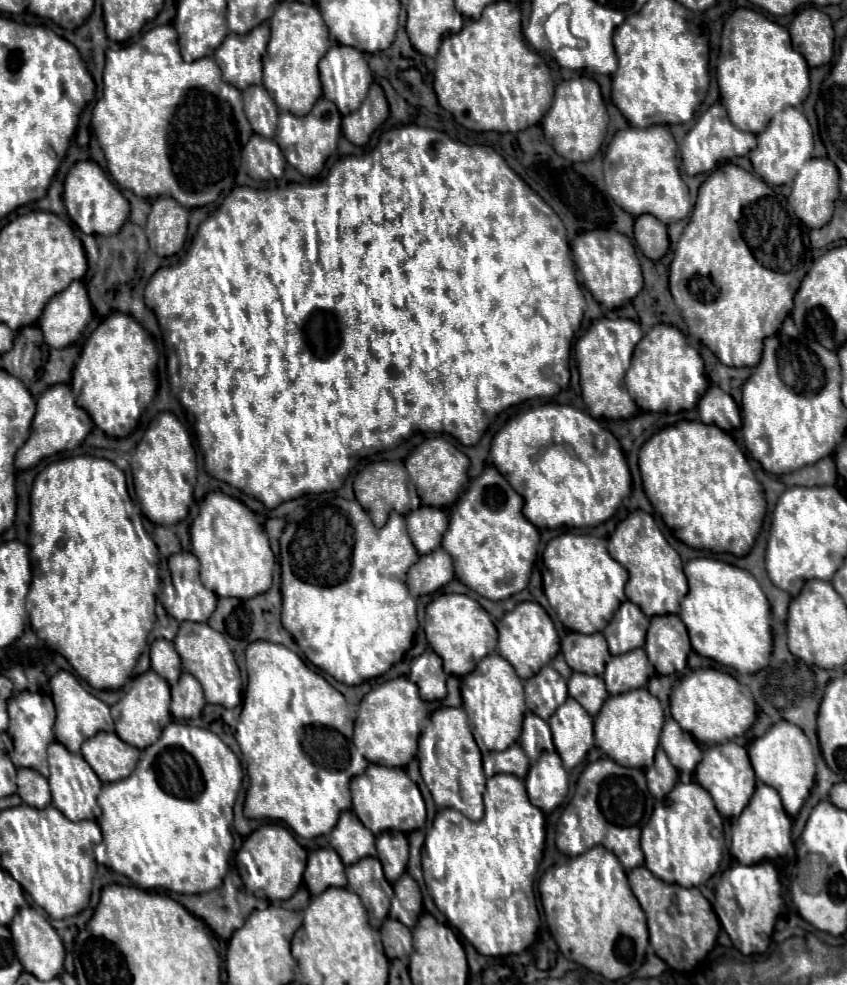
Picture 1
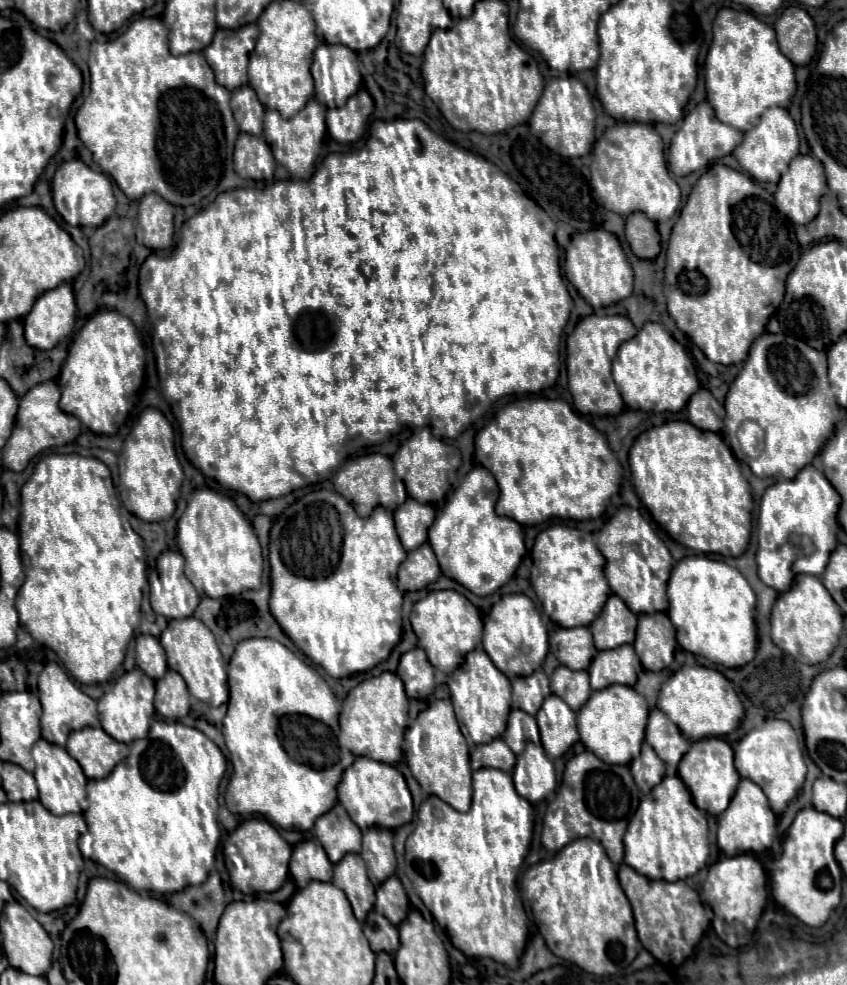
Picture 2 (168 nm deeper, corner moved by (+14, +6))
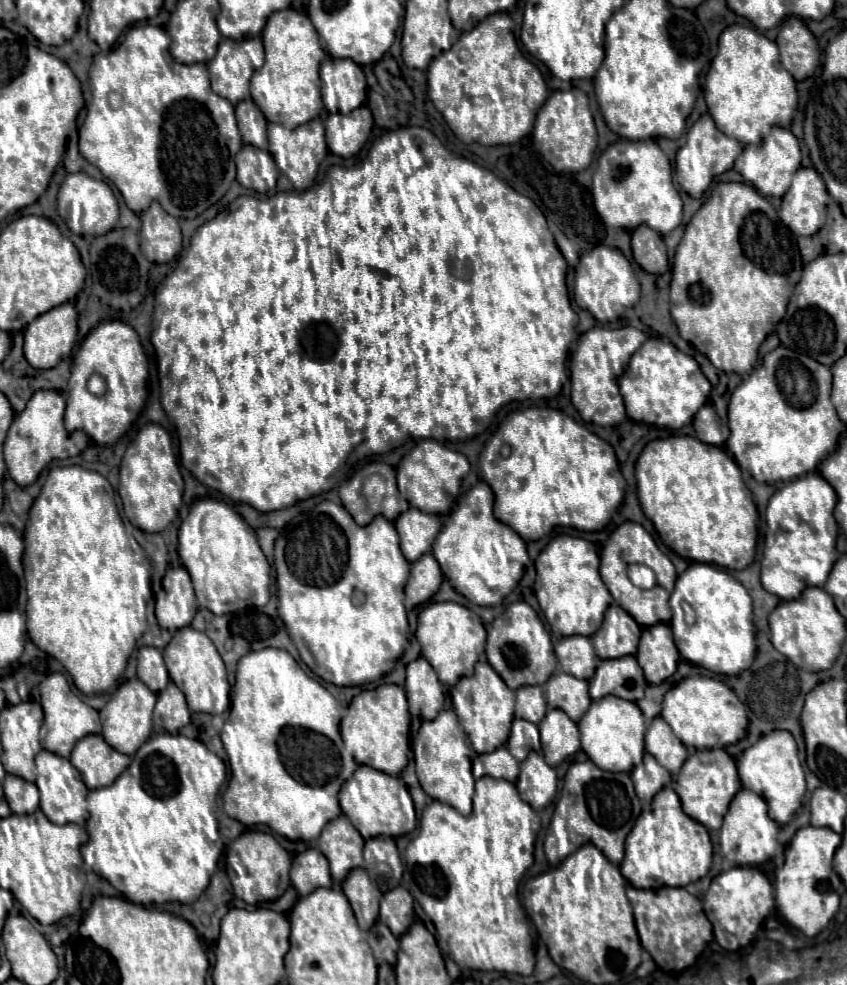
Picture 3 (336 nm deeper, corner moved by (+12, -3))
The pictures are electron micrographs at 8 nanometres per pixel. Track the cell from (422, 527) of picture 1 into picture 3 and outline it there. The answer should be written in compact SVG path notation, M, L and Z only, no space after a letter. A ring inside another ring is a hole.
M414 507L404 511L394 521L394 525L400 535L402 553L410 563L430 551L440 527L442 527L438 515L426 515Z

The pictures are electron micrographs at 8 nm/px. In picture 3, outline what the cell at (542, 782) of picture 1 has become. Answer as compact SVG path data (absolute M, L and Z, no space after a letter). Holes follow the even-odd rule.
M532 751L520 763L520 777L516 787L532 809L542 809L557 796L558 777L554 768L546 765L541 752Z

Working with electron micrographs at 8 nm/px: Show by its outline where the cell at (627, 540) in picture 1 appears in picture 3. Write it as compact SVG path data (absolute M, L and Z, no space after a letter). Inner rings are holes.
M626 521L622 523L612 535L610 539L606 541L602 553L600 553L600 575L602 575L602 581L606 583L608 591L612 593L616 605L620 605L626 613L630 613L634 617L634 621L642 627L652 627L654 623L670 623L672 619L672 611L670 611L670 605L668 605L668 597L674 589L674 583L676 583L676 569L672 565L672 561L656 547L654 539L650 537L650 533L638 525L638 523L632 523L632 521ZM634 563L642 563L642 565L648 565L654 573L656 573L656 579L658 579L658 587L650 589L650 591L644 591L640 587L636 587L630 579L628 579L628 565L634 565Z

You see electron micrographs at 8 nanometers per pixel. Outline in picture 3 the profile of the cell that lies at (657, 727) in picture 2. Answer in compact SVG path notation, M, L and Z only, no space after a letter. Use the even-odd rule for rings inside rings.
M662 717L652 719L644 741L646 751L654 755L654 759L662 767L666 767L674 775L680 771L682 763L686 761L686 749L682 743L678 743L678 737L670 731L670 725Z

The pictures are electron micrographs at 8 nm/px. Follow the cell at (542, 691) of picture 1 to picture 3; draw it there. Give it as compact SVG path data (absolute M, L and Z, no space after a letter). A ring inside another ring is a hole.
M520 687L516 691L516 717L540 723L546 715L546 697L542 687Z

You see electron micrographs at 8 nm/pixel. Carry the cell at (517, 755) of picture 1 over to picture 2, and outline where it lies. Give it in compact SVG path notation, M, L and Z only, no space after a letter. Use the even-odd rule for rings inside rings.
M498 738L490 744L476 746L474 752L470 754L470 762L472 762L472 770L490 766L490 768L498 768L504 772L512 772L516 764L516 756L508 748L508 744L502 738Z

